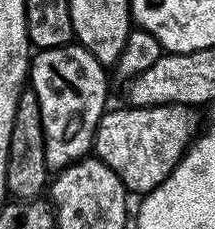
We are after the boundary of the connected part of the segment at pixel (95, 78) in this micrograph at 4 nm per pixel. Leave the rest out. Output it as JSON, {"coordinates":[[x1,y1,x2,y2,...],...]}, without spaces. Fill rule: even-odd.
{"coordinates":[[45,47,34,52,29,63,29,87,37,93,41,101,41,124,44,126,45,161,52,172,58,173,64,167,73,165,78,159,86,159,92,154,95,145,95,130,101,121,107,103,108,68,93,57,84,47]]}

